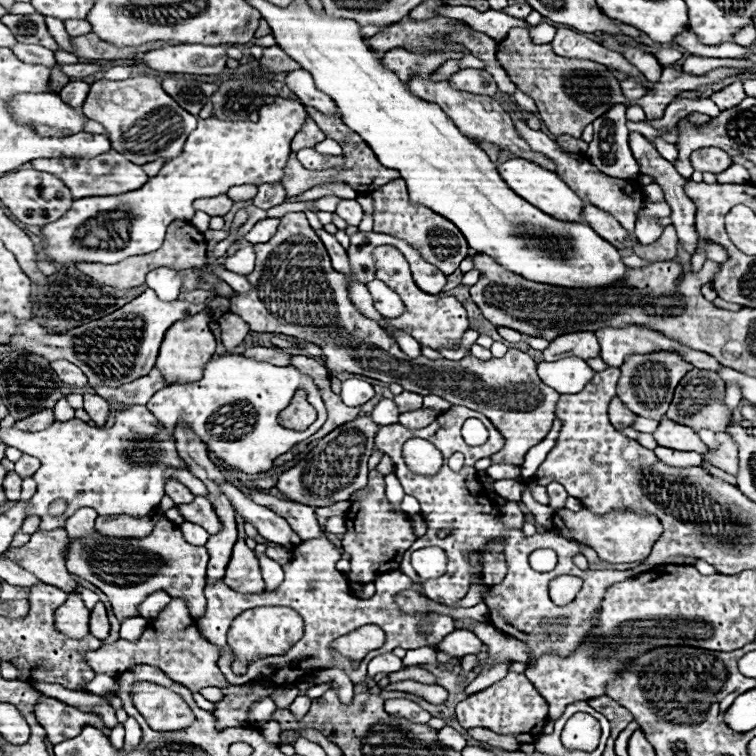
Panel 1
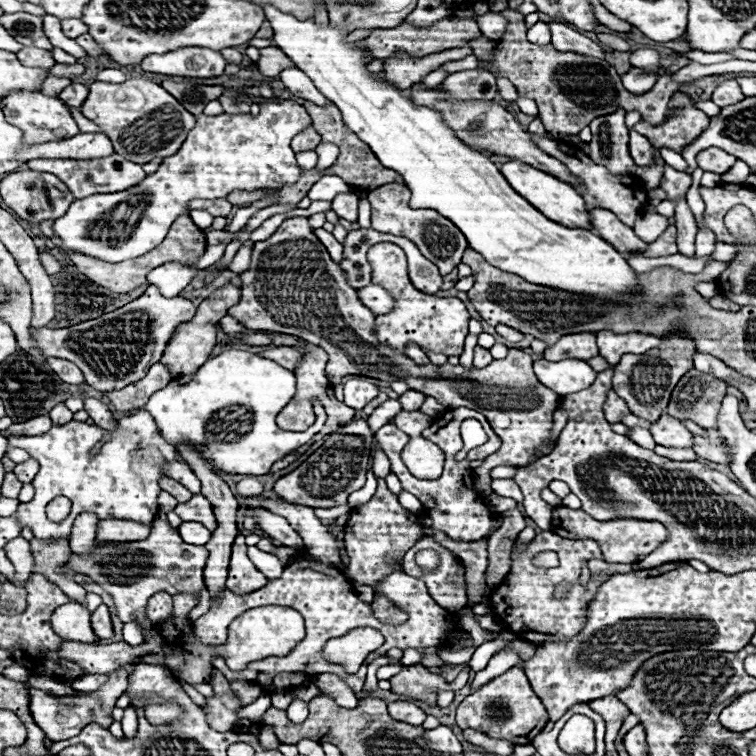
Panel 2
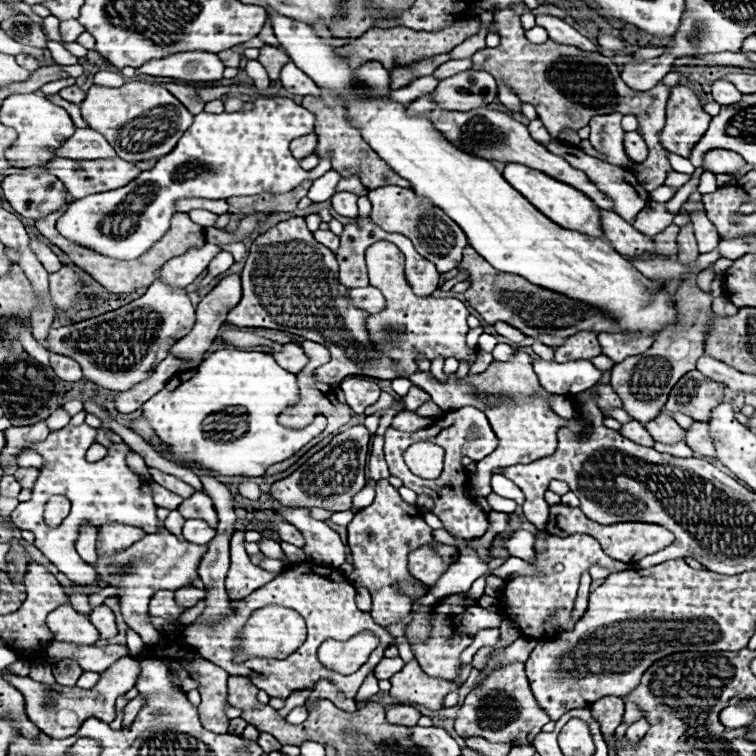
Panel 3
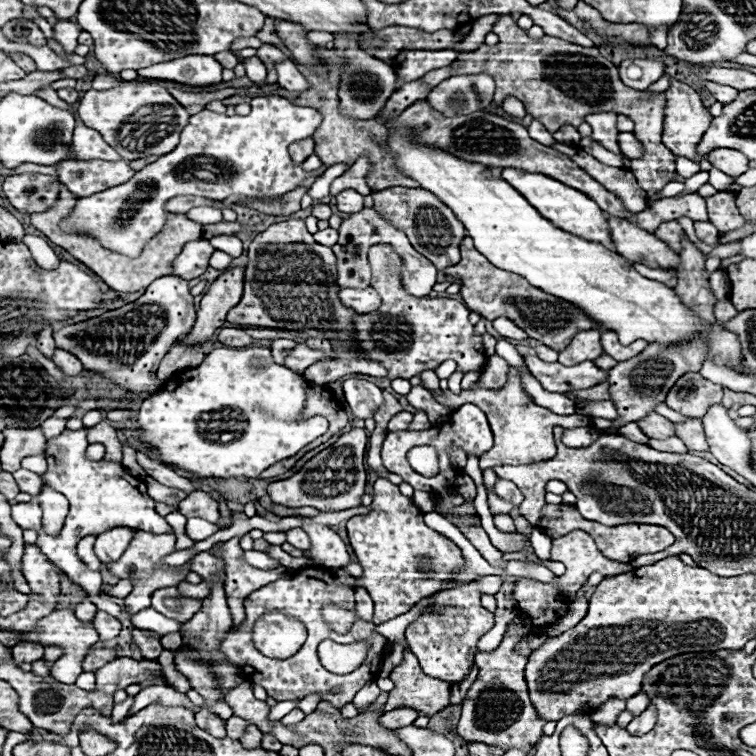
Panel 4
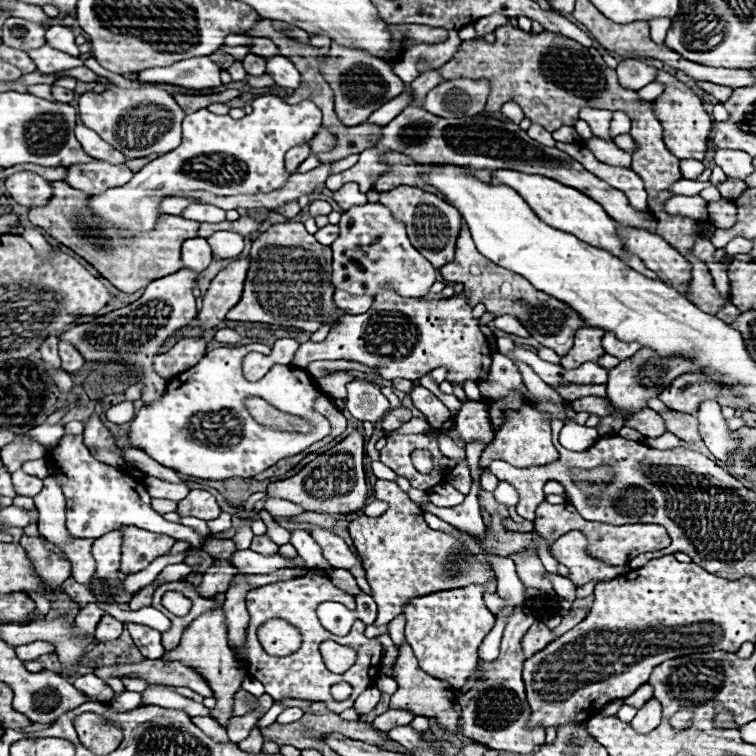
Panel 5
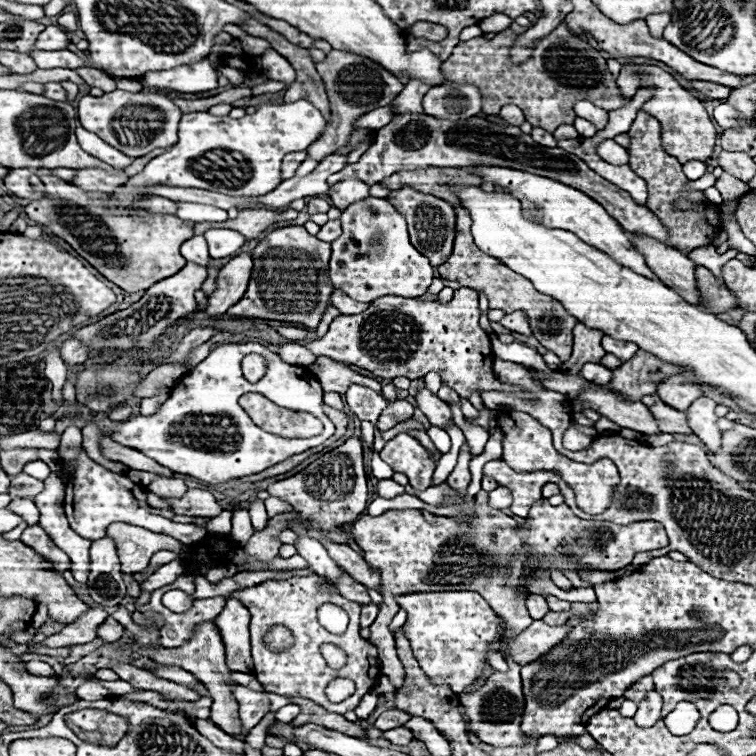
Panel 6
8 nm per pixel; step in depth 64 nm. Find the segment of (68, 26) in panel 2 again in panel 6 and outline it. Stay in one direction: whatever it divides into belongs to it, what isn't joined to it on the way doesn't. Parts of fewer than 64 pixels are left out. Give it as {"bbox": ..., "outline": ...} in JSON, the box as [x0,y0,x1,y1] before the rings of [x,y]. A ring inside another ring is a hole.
{"bbox":[32,26,70,50],"outline":[[[46,26],[46,30],[38,34],[38,40],[32,50],[66,50],[68,44],[70,44],[68,34],[62,28]]]}

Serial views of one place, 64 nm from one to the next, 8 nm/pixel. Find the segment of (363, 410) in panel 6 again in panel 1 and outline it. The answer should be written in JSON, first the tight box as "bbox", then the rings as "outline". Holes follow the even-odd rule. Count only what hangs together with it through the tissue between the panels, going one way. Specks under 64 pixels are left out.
{"bbox":[342,378,374,406],"outline":[[[350,378],[346,382],[342,382],[342,400],[346,406],[362,406],[366,404],[372,396],[374,396],[374,388],[372,384],[358,380],[358,378]]]}

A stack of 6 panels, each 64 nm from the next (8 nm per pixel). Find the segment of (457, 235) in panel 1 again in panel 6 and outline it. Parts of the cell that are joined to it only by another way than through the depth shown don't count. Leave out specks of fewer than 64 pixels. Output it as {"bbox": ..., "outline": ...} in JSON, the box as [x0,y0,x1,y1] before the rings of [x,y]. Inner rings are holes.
{"bbox":[388,188,454,266],"outline":[[[400,188],[400,190],[392,190],[392,194],[388,196],[388,200],[398,208],[398,212],[406,218],[408,222],[408,232],[410,232],[410,240],[412,244],[418,248],[418,252],[422,252],[432,266],[440,266],[448,260],[448,256],[452,254],[452,244],[454,244],[454,208],[430,194],[420,194],[412,188]]]}

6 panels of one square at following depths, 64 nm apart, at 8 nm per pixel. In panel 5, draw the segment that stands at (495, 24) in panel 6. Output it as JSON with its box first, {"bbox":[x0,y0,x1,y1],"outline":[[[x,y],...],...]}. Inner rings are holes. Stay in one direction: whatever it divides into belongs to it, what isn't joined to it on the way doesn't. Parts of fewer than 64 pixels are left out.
{"bbox":[474,14,508,38],"outline":[[[490,14],[490,16],[484,16],[482,20],[476,20],[474,22],[474,28],[476,28],[476,38],[482,38],[490,32],[494,32],[496,28],[508,24],[508,16],[502,16],[502,14]]]}

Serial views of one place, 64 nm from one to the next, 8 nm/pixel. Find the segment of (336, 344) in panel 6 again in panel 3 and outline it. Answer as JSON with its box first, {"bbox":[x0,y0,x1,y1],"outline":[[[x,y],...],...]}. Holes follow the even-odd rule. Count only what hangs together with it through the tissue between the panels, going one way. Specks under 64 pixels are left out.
{"bbox":[272,242,478,378],"outline":[[[392,242],[372,244],[366,250],[366,264],[368,264],[368,274],[370,274],[370,284],[380,288],[380,292],[386,296],[386,308],[378,314],[370,314],[366,320],[366,328],[370,328],[370,340],[374,340],[374,348],[378,348],[378,352],[382,352],[384,356],[390,356],[390,360],[394,360],[394,368],[396,368],[398,376],[406,378],[406,376],[410,376],[410,372],[418,370],[418,364],[416,364],[418,354],[428,360],[434,360],[434,358],[466,360],[470,366],[476,362],[478,348],[468,348],[468,344],[466,344],[466,334],[470,330],[466,324],[466,318],[470,316],[470,312],[460,300],[416,296],[404,278],[404,256]],[[292,342],[286,344],[282,352],[272,354],[272,356],[276,358],[276,362],[278,362],[282,368],[286,368],[288,372],[294,372],[294,374],[298,374],[298,372],[310,362],[310,358],[308,358],[308,354],[304,352],[304,348],[298,346],[298,344],[292,344]]]}

